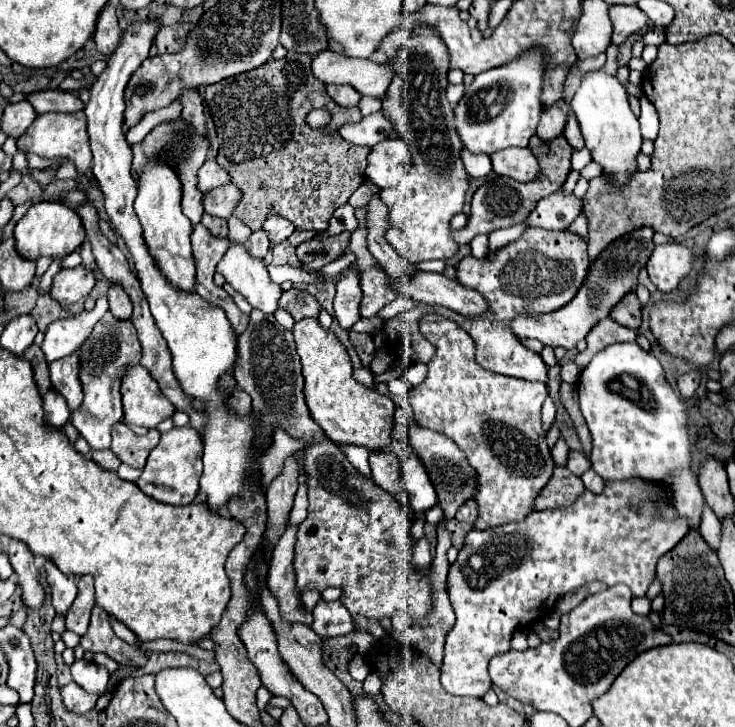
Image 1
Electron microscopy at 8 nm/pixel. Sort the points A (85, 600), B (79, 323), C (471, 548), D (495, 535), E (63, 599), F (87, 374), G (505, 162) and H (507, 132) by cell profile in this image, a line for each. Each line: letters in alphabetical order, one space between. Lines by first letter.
A
B
C D
E
F
G
H

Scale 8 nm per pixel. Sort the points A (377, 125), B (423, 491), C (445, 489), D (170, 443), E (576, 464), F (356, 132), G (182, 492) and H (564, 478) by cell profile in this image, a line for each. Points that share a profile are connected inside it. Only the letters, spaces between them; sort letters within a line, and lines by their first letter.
A F
B
C
D G
E
H

